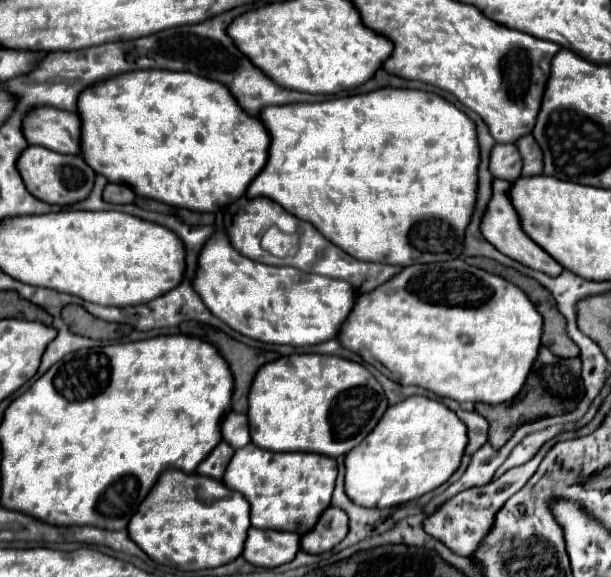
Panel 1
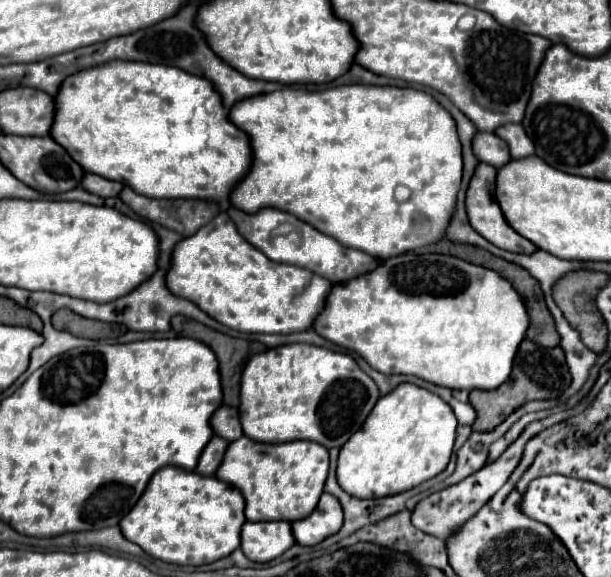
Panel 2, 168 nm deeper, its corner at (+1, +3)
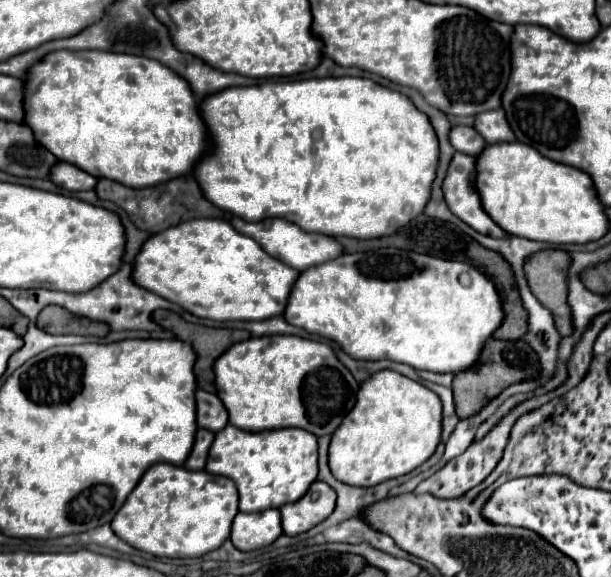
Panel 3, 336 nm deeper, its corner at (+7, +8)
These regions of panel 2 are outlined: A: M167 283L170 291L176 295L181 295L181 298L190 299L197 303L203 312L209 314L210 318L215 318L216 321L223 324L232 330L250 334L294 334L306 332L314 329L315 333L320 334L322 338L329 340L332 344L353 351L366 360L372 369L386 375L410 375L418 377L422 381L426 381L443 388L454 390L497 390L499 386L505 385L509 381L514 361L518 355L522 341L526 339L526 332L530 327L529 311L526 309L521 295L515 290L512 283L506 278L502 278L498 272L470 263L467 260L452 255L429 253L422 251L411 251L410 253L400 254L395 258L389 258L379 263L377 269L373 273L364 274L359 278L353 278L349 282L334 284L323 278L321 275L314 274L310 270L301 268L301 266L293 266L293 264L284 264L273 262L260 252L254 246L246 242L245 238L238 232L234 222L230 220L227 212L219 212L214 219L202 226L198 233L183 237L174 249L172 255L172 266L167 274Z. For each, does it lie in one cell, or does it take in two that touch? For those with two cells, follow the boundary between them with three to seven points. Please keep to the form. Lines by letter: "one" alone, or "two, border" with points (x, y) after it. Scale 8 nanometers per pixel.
A: two, border (334, 284), (326, 298), (324, 308), (313, 322), (313, 328)

